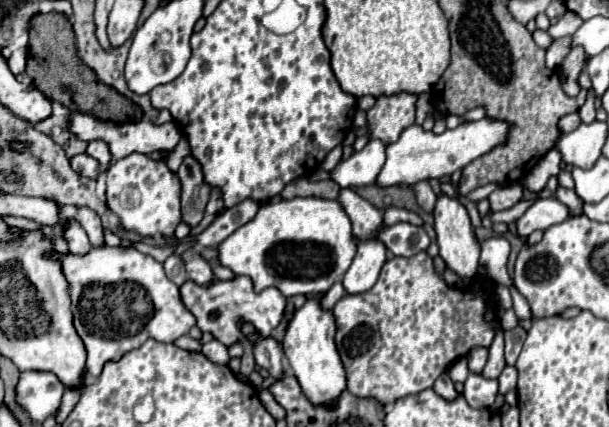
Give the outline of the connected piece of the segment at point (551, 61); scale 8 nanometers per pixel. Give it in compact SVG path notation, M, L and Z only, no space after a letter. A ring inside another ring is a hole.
M570 37L554 41L552 47L546 51L546 65L550 69L556 69L562 63L562 59L568 55L568 51L570 51Z

